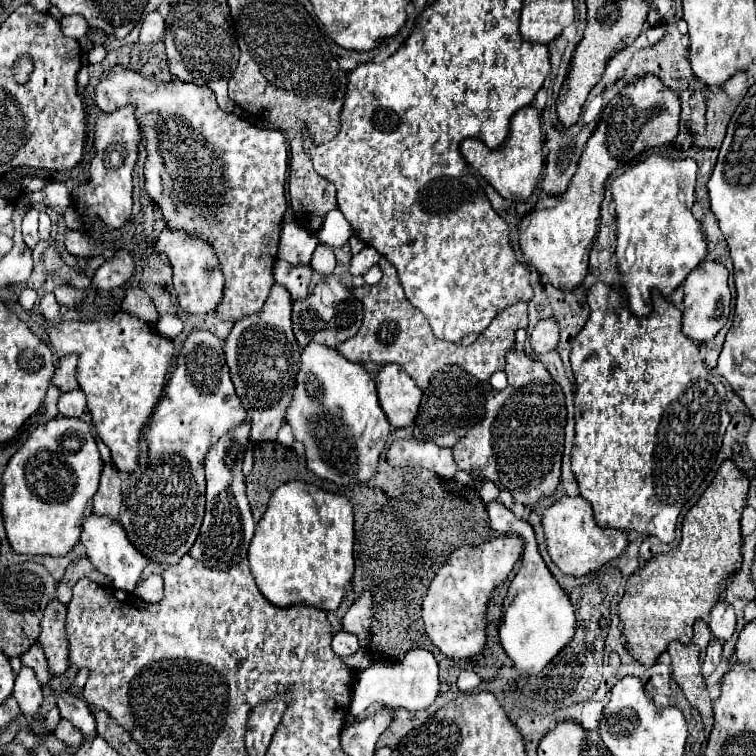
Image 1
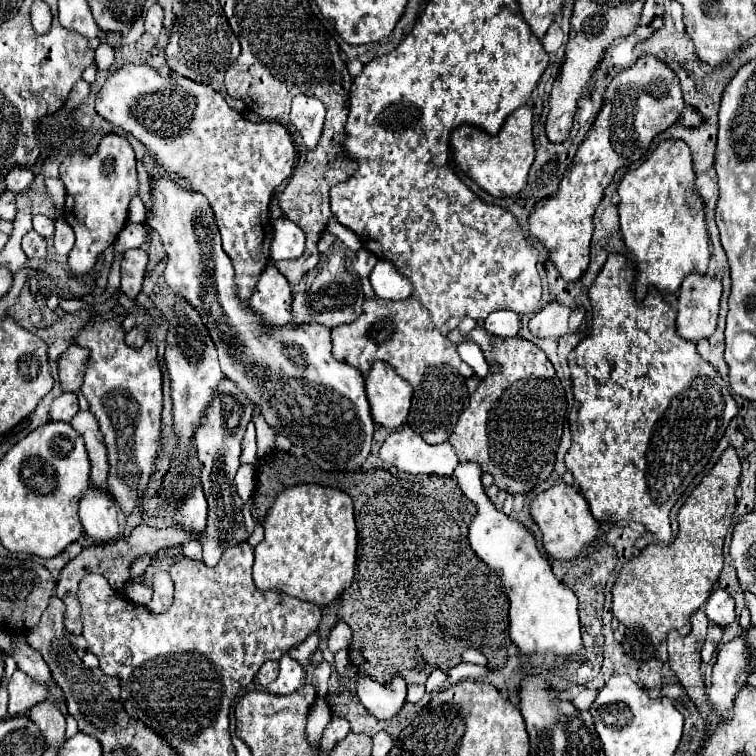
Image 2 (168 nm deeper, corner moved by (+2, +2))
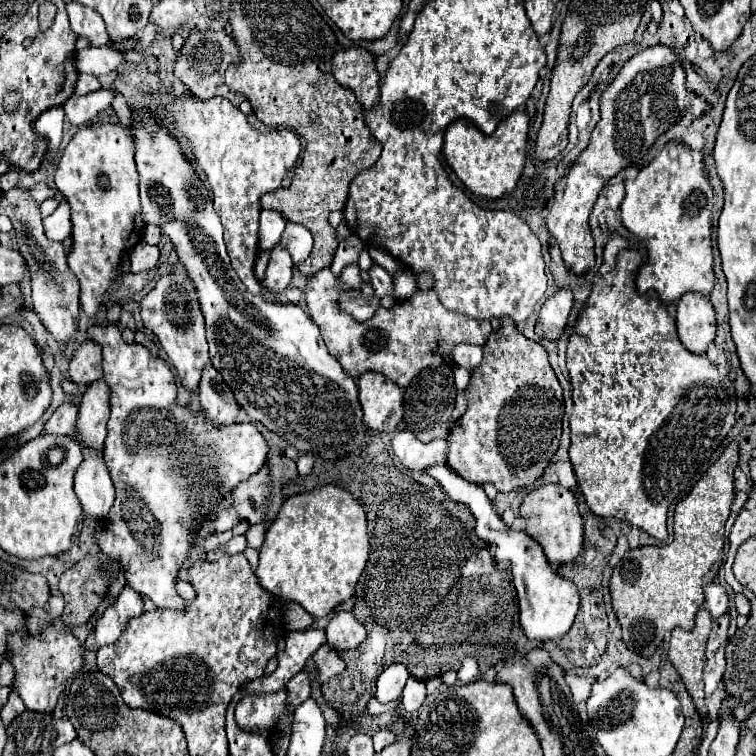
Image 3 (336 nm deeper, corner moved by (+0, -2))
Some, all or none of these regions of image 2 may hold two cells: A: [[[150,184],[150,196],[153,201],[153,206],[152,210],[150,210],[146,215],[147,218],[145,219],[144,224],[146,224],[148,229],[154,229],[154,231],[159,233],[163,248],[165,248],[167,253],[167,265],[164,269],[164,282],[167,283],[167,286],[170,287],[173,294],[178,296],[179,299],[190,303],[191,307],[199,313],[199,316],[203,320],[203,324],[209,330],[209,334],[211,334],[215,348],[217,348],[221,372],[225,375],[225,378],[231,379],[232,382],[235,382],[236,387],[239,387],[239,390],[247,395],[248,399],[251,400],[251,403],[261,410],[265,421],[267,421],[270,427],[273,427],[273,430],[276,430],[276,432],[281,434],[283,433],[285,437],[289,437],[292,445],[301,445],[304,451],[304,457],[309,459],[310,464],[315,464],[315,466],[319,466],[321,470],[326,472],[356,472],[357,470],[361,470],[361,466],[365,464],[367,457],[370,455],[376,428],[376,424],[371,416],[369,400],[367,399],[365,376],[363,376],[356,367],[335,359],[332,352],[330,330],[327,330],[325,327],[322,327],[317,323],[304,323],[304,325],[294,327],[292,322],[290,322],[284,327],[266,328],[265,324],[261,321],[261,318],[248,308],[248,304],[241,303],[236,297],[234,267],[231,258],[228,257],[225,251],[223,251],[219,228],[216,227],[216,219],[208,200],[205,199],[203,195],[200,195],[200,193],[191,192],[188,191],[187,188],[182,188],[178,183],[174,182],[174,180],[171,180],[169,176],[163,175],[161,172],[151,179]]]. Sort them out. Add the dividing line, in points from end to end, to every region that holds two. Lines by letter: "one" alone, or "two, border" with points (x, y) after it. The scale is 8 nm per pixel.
A: one

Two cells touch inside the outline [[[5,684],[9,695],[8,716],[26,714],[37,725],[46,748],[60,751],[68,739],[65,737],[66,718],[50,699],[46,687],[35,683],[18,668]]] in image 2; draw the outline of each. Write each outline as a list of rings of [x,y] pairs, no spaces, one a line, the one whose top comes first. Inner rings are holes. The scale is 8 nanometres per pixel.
[[[18,668],[5,684],[9,695],[8,716],[28,715],[35,704],[50,699],[45,686],[35,683],[29,675]]]
[[[51,699],[44,700],[35,704],[27,716],[37,725],[46,748],[51,747],[60,751],[68,738],[65,737],[66,718],[59,710],[59,706]]]

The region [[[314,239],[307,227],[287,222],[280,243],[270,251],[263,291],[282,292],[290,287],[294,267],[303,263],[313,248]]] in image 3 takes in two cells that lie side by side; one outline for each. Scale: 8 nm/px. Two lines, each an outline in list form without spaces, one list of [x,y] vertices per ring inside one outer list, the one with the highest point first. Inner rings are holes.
[[[287,222],[280,240],[281,246],[286,247],[294,266],[303,263],[313,248],[314,239],[307,227],[293,222]]]
[[[277,243],[270,251],[265,278],[262,281],[263,291],[276,293],[289,288],[294,267],[293,260],[290,259],[290,253],[286,251],[286,247]]]

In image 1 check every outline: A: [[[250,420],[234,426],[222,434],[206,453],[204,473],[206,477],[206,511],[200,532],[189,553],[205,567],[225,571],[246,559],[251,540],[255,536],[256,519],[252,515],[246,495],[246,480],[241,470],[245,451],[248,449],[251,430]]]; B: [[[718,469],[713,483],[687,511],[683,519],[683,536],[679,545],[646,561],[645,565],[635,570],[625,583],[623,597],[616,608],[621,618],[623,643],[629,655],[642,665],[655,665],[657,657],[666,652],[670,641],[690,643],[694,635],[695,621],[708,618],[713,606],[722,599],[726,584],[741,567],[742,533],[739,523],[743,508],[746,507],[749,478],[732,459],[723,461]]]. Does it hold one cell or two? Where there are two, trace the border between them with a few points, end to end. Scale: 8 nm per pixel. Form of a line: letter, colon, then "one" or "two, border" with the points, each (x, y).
A: one
B: one

